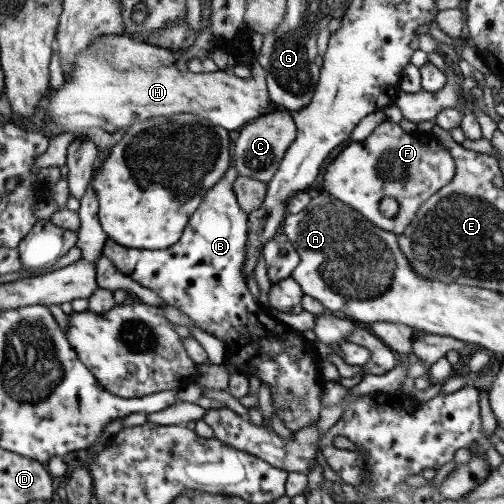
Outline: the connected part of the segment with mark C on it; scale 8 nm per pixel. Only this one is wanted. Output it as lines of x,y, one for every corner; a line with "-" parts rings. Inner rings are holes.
271,109
255,118
240,130
240,136
234,142
234,168
238,175
257,179
266,184
275,176
287,149
295,142
298,131
291,113

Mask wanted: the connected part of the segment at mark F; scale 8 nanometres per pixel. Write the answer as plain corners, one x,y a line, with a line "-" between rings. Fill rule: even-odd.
385,120
372,131
368,138
361,142
352,141
338,154
324,172
324,188
334,199
340,200
354,210
358,210
360,214
364,214
368,221
378,228
400,235
408,228
408,224
412,223
424,202
427,202
433,196
432,194
436,194
438,190
449,184
454,179
455,173
454,157
444,146
441,146
432,133
424,133
419,130
406,133
400,125
-
384,197
397,199
400,210
396,217
388,219
381,216
378,206

